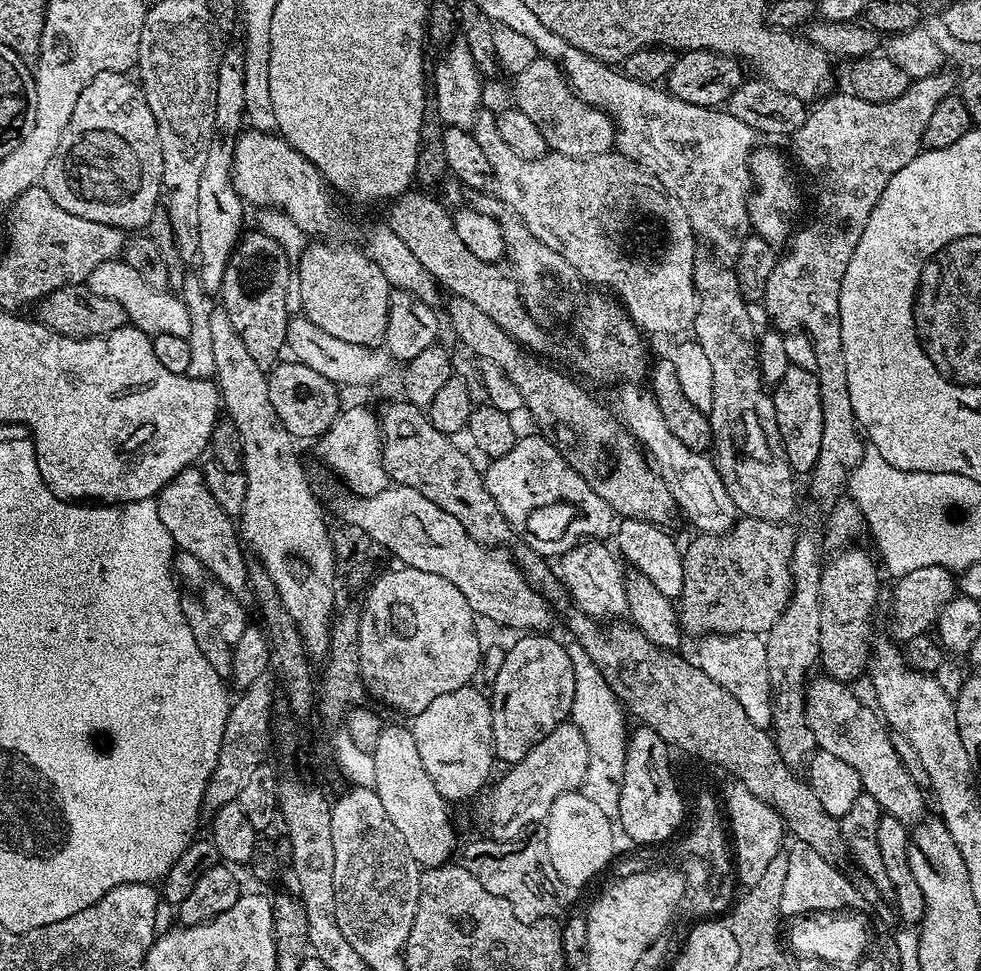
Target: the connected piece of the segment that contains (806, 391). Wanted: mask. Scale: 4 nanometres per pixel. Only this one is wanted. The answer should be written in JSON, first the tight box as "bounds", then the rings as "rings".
{"bounds":[771,367,822,473],"rings":[[[788,367],[786,374],[774,386],[771,393],[774,414],[778,418],[778,430],[793,473],[811,473],[818,462],[818,450],[822,450],[822,394],[820,379],[810,370]]]}

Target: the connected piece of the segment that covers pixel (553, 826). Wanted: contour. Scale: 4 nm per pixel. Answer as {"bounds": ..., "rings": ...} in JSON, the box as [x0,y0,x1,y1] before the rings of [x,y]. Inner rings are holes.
{"bounds":[543,790,616,890],"rings":[[[569,790],[566,794],[554,798],[552,805],[546,809],[546,816],[548,825],[543,831],[550,850],[550,862],[554,862],[558,878],[562,878],[564,885],[572,890],[590,883],[612,860],[612,847],[616,844],[615,838],[612,837],[613,821],[608,820],[606,814],[602,814],[602,810],[598,810],[598,806],[594,806],[594,802],[590,802],[590,798],[586,798],[580,790]]]}

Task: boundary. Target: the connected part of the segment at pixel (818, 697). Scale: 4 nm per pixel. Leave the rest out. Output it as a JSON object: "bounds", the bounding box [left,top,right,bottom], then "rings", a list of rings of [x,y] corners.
{"bounds":[807,674,926,826],"rings":[[[823,674],[807,685],[808,721],[810,730],[814,730],[817,749],[834,754],[834,758],[842,758],[846,766],[854,766],[860,776],[862,791],[878,802],[881,813],[898,818],[898,822],[909,826],[919,824],[926,816],[925,789],[910,778],[902,758],[898,758],[892,732],[879,711],[872,706],[867,708],[848,688],[851,687],[845,681]]]}

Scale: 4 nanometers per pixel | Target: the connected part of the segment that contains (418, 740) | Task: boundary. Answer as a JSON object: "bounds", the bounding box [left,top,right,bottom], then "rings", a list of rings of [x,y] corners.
{"bounds":[411,686,494,802],"rings":[[[475,686],[453,690],[436,698],[411,721],[414,746],[422,757],[422,767],[430,774],[434,790],[445,802],[468,800],[488,780],[494,765],[492,751],[492,705]]]}

